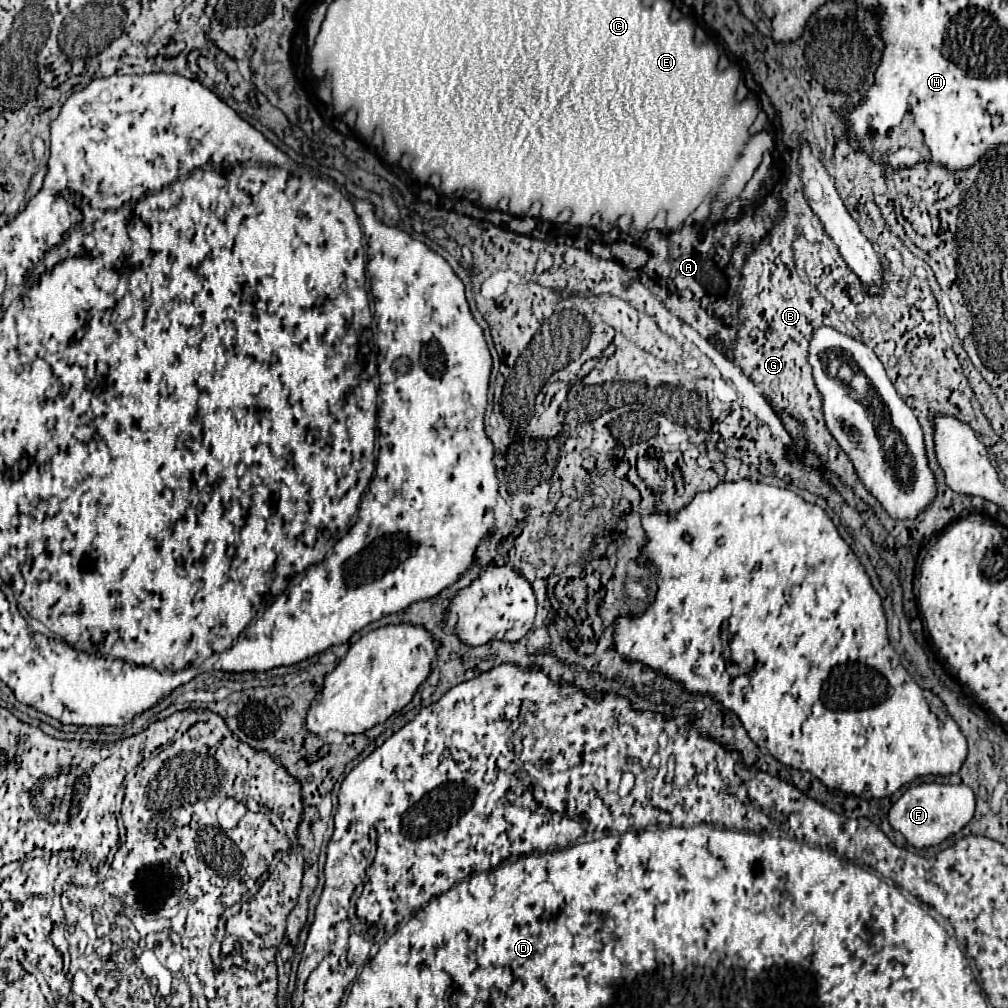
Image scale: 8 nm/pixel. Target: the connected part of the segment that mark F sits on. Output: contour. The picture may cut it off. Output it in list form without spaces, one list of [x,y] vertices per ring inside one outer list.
[[[922,782],[910,786],[890,808],[888,818],[894,830],[902,832],[906,842],[914,848],[926,848],[944,842],[948,836],[960,832],[974,816],[974,792],[962,784]]]

